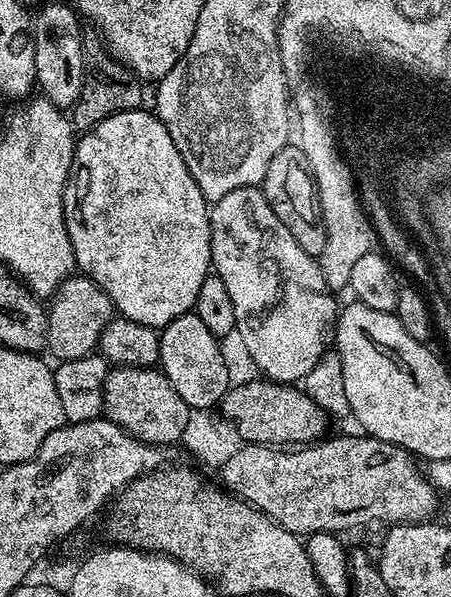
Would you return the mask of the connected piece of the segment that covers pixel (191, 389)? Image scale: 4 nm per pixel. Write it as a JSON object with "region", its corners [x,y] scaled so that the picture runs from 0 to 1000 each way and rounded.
{"region":[[[430,523],[395,529],[355,553],[353,618],[368,637],[377,637],[386,657],[395,657],[395,663],[404,663],[404,670],[412,670],[428,688],[468,688],[494,673],[497,662],[510,652],[506,606],[497,601],[488,580],[490,568],[477,566],[466,549],[457,549],[457,543],[448,543]]]}

